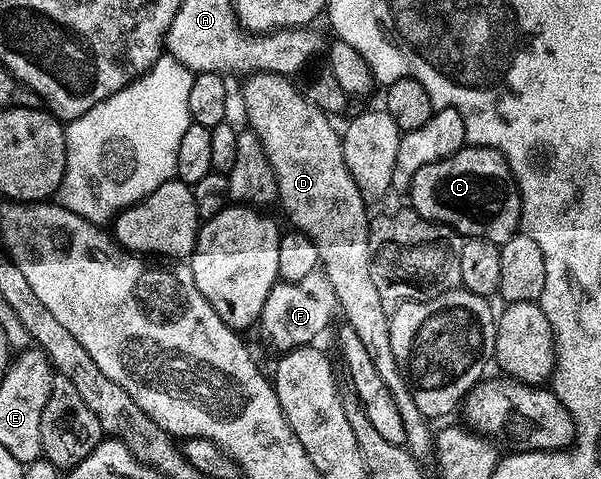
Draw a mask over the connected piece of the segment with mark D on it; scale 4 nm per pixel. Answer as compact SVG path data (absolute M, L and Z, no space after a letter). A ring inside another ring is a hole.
M256 71L243 84L243 108L247 111L250 131L257 134L261 146L265 146L265 154L269 158L269 166L273 166L273 174L277 178L279 187L278 203L283 204L287 216L292 220L298 231L304 232L317 246L321 270L327 275L327 281L335 291L335 303L341 316L344 316L346 327L361 338L365 351L373 361L377 374L381 374L381 382L389 390L389 394L397 402L397 410L401 410L401 422L405 425L406 449L416 460L426 461L433 452L433 428L430 428L428 417L417 410L417 402L413 402L413 394L397 366L397 358L393 358L391 345L391 318L385 301L373 286L371 273L371 243L369 242L369 215L367 216L368 201L363 199L361 190L357 190L357 182L349 174L345 166L343 141L340 133L335 132L331 125L332 117L313 106L302 91L299 92L291 85L292 81L286 76L279 76L276 72Z

